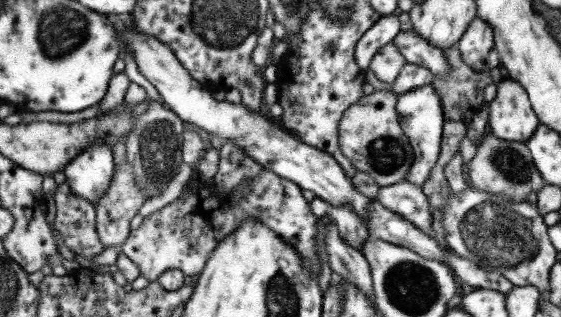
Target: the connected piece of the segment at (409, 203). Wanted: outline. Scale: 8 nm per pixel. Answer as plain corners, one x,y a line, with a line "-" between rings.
402,180
390,186
380,187
374,199
390,212
398,214
408,222
414,223
422,232
428,233
438,247
445,247
442,242
436,240
431,226
430,206
426,196
422,194
421,187

